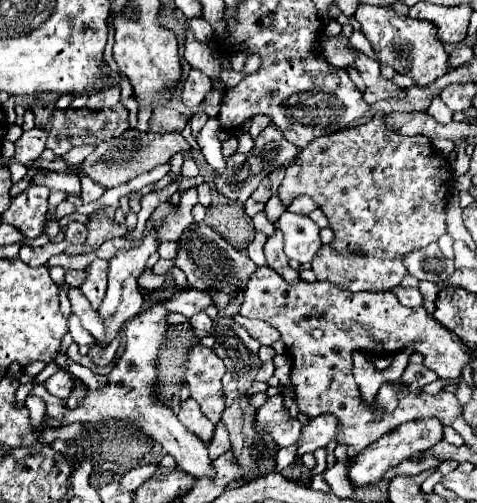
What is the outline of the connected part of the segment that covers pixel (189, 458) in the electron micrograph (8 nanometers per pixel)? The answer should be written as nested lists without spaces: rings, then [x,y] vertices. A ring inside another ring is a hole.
[[[158,302],[152,308],[140,312],[134,320],[130,320],[130,324],[126,324],[126,328],[124,328],[124,336],[126,336],[124,354],[118,358],[116,366],[112,368],[112,372],[108,376],[94,374],[90,368],[84,368],[84,366],[80,366],[68,358],[66,360],[68,370],[72,372],[72,376],[84,380],[84,384],[88,386],[88,394],[82,400],[80,408],[76,408],[76,410],[68,408],[66,410],[64,420],[48,418],[46,422],[52,426],[62,426],[62,424],[70,424],[70,422],[96,424],[96,422],[104,422],[110,418],[122,420],[128,426],[132,426],[134,430],[140,430],[146,436],[150,436],[152,440],[160,442],[164,446],[164,450],[170,456],[174,456],[176,468],[182,468],[182,472],[188,472],[196,480],[200,480],[204,476],[212,480],[214,478],[214,466],[212,466],[212,460],[208,456],[206,444],[202,440],[198,440],[198,436],[194,436],[192,432],[186,432],[186,428],[174,416],[174,412],[168,410],[164,404],[160,404],[154,398],[156,356],[158,356],[158,348],[160,348],[164,334],[166,334],[166,314],[168,314],[168,310]]]

